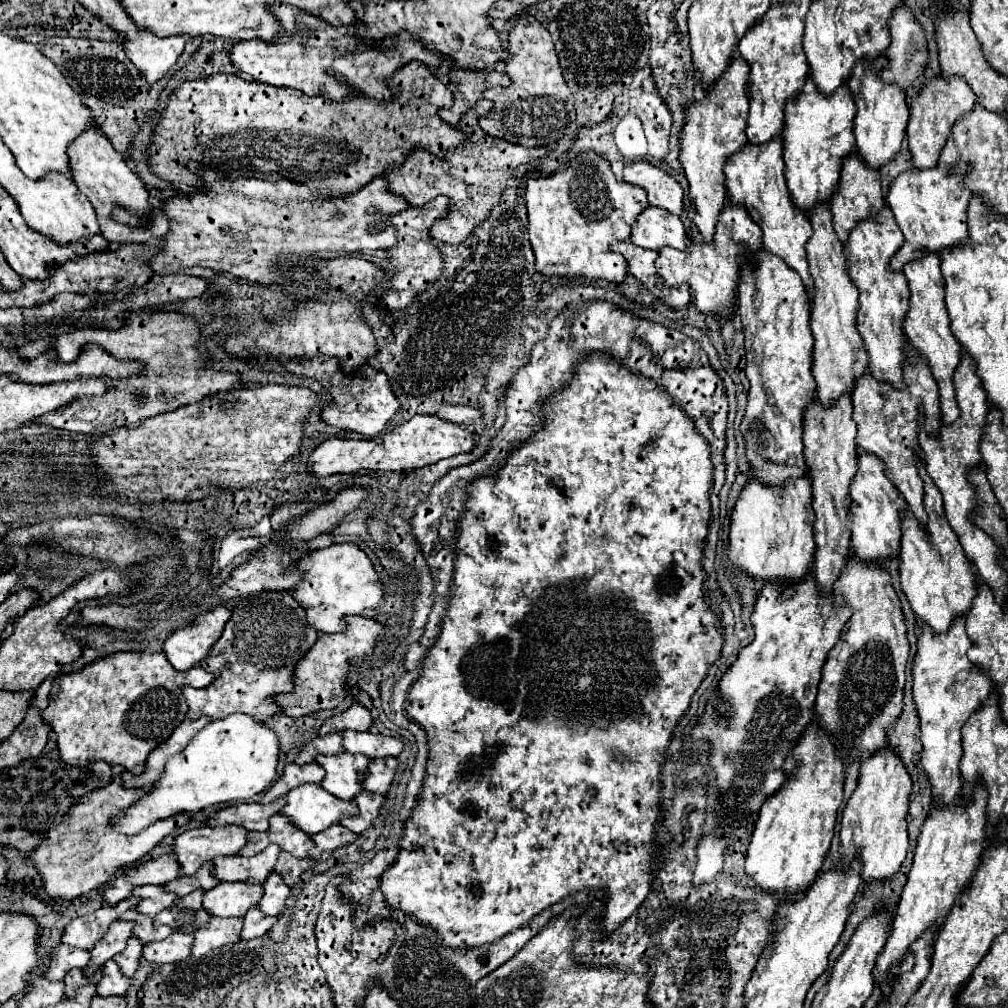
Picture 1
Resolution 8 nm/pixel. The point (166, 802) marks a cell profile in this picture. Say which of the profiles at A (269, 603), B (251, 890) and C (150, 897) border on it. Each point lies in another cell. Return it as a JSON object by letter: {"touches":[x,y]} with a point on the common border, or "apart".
{"A":{"touches":[240,713]},"B":"apart","C":"apart"}

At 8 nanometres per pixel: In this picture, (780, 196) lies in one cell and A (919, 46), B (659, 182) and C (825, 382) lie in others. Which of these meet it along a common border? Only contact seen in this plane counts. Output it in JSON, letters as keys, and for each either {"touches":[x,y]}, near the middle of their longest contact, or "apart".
{"A":"apart","B":"apart","C":{"touches":[805,254]}}

